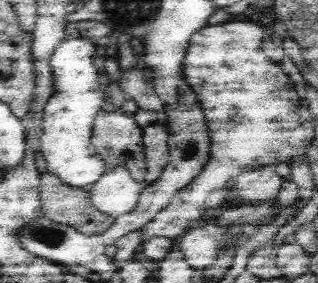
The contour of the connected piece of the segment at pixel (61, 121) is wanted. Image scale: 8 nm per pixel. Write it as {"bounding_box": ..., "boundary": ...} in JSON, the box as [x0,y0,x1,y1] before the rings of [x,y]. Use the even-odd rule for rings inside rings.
{"bounding_box":[41,35,105,189],"boundary":[[[87,35],[65,37],[51,57],[51,69],[55,75],[55,93],[45,105],[43,135],[41,135],[41,155],[47,163],[51,175],[75,189],[89,189],[105,173],[105,159],[93,149],[93,123],[103,107],[105,93],[101,91],[101,81],[97,65],[93,63],[97,43]]]}

